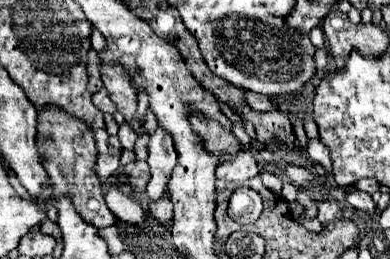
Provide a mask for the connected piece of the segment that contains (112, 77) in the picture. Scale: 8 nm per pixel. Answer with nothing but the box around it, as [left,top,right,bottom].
[101,62,145,134]

